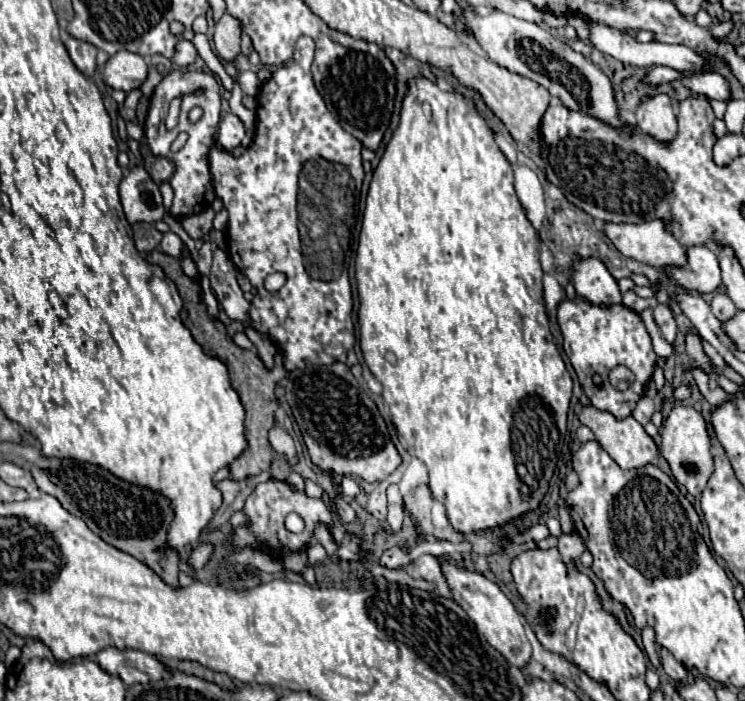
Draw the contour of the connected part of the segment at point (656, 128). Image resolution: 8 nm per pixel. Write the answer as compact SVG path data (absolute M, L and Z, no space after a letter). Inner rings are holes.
M655 93L639 101L635 109L637 127L641 133L649 133L657 141L671 141L677 133L677 117L669 95Z

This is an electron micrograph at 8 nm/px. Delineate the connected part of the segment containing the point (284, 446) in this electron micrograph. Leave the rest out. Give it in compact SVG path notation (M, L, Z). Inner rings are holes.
M275 421L273 429L269 431L269 443L271 443L273 451L275 451L275 453L279 453L279 455L285 455L285 457L289 459L289 463L293 463L293 465L295 465L295 463L299 461L299 459L297 459L295 443L293 443L291 435L281 427L281 423L279 423L279 421Z

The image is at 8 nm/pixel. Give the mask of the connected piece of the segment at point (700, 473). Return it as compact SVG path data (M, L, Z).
M675 405L661 427L661 455L667 459L673 477L693 495L699 497L713 473L713 455L709 447L709 433L705 419L693 409Z

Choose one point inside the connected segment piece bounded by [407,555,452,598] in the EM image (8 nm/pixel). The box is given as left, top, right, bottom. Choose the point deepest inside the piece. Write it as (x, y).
(426, 567)

